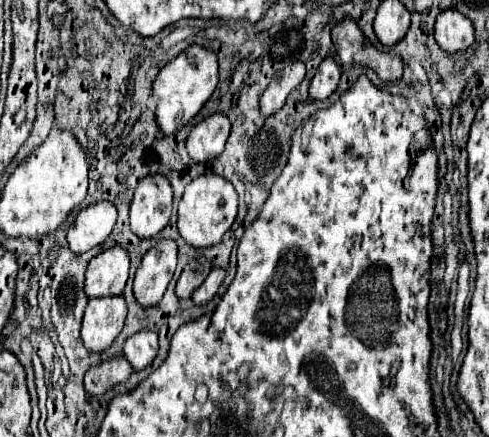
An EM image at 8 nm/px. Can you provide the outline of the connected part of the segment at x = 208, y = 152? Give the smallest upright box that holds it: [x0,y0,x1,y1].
[187,113,231,161]

